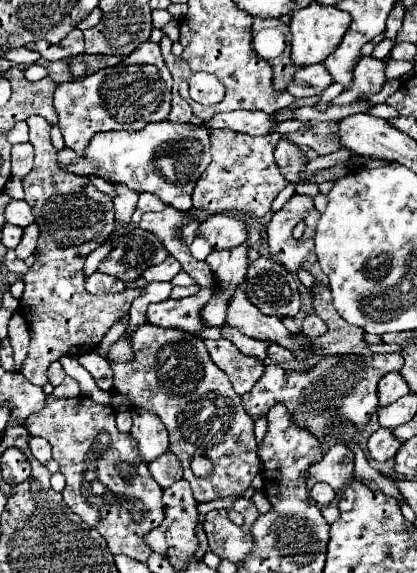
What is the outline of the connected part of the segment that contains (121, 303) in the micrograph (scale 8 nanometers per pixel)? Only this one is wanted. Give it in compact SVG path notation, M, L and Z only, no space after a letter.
M33 115L27 119L29 125L29 141L35 147L35 165L27 177L23 177L23 189L25 189L25 201L31 205L35 223L39 225L39 243L35 253L35 263L29 267L29 271L23 275L25 293L21 297L19 311L25 317L29 331L31 331L31 345L29 355L21 367L21 373L33 383L43 387L47 381L47 367L57 361L61 355L79 357L83 353L91 353L101 343L107 329L125 313L129 313L131 301L141 295L141 289L125 289L123 293L107 295L91 295L85 289L85 273L83 263L87 255L97 249L113 231L115 225L115 211L111 197L97 191L93 183L89 183L85 177L75 177L75 173L67 173L61 165L57 165L57 149L53 147L49 139L51 123L47 123L43 117Z

